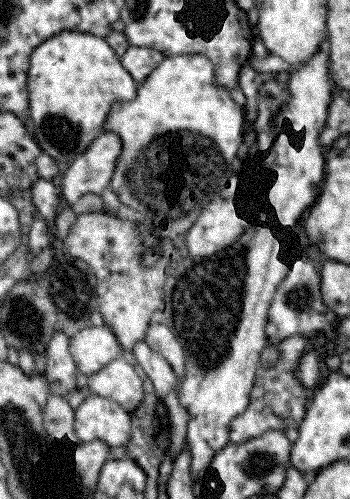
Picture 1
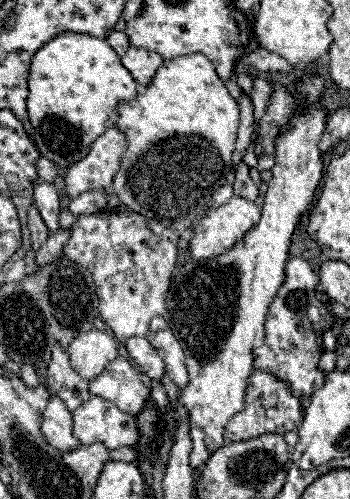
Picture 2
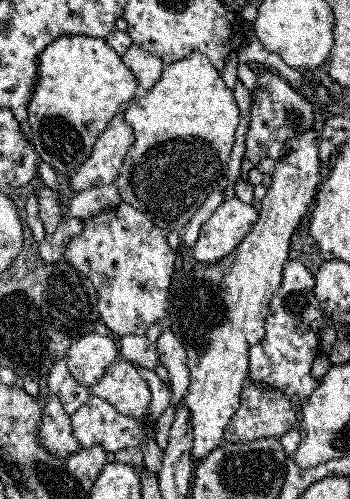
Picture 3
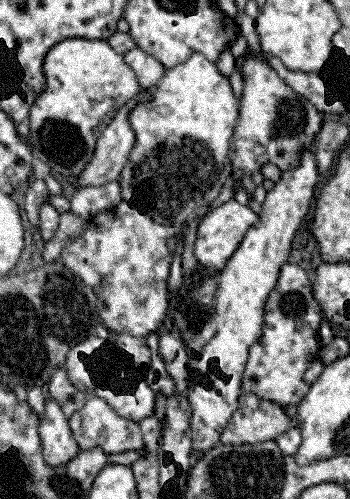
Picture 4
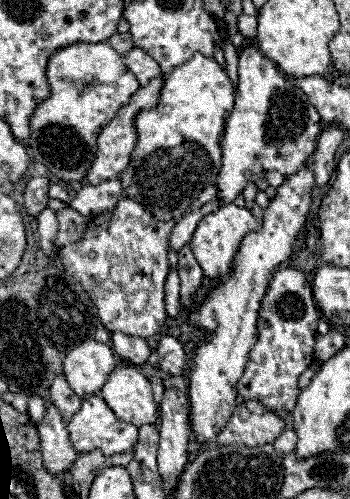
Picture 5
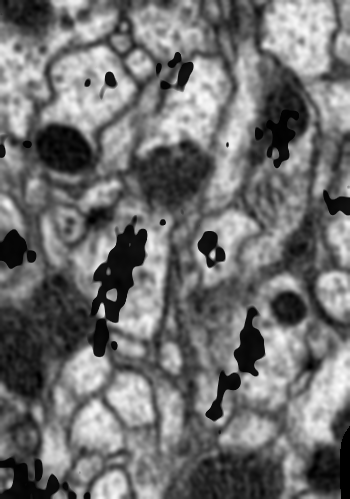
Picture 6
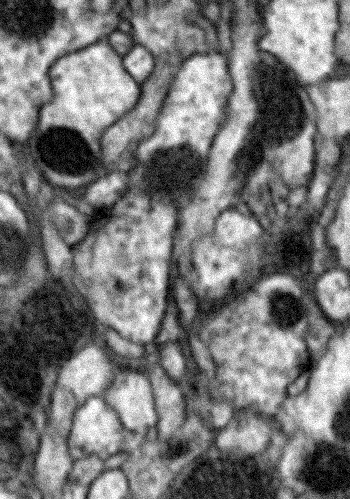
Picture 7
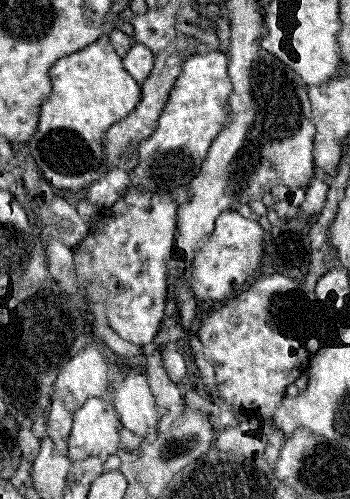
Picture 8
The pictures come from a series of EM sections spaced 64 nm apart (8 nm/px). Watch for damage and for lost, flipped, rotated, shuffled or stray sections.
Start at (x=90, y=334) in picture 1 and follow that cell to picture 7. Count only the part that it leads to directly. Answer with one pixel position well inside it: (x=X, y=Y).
(x=88, y=374)

